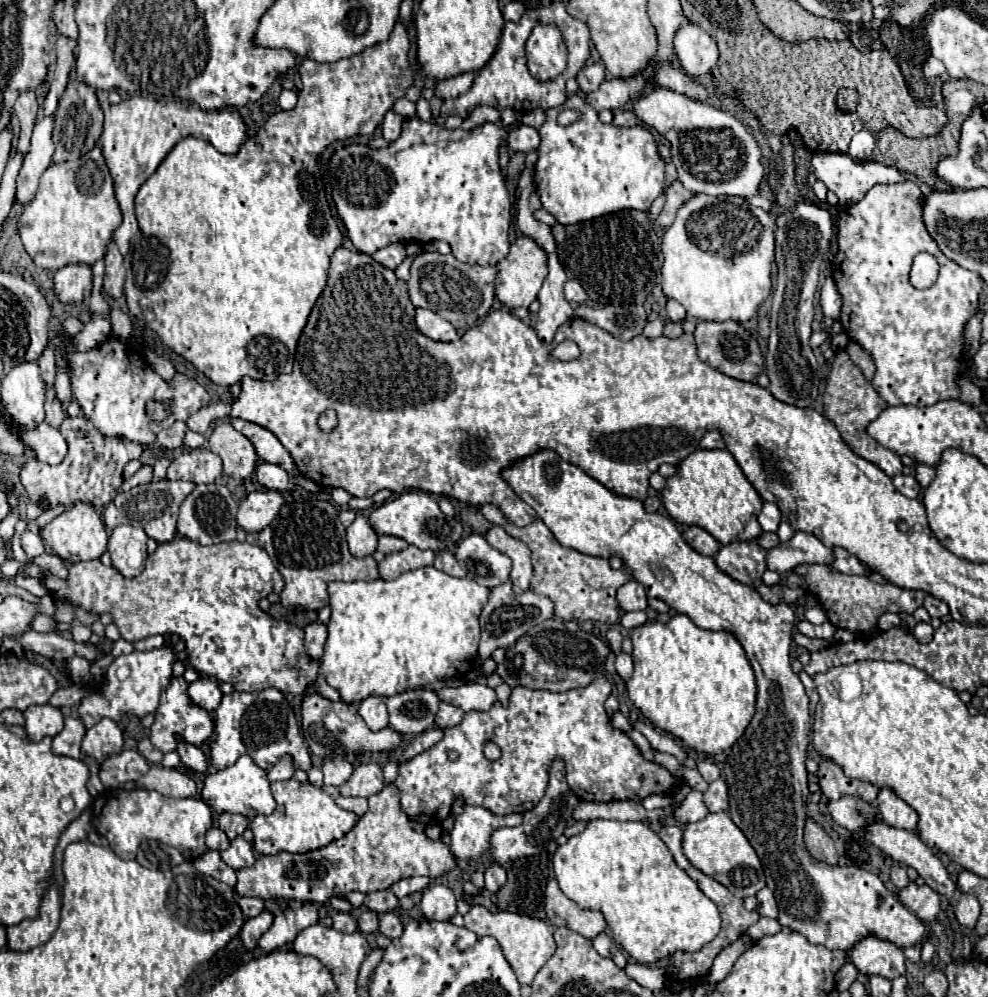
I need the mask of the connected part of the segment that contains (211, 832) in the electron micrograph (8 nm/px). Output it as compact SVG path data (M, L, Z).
M214 825L214 827L210 827L210 829L206 831L206 847L208 847L208 849L224 851L224 849L228 849L228 845L230 845L230 841L228 841L226 833L222 833L220 827Z

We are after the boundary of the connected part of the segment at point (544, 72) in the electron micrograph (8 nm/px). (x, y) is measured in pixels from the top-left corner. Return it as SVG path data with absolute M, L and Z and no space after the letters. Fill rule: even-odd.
M536 25L526 41L526 65L536 81L554 80L567 65L566 41L556 25Z

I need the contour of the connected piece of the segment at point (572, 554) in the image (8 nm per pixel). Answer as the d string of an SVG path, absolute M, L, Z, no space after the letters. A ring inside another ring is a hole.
M482 505L480 511L492 525L502 525L512 537L516 537L528 545L528 549L532 551L532 567L534 567L532 589L536 593L552 599L556 617L560 617L564 621L590 619L590 621L600 621L600 623L608 623L608 625L618 621L620 607L616 601L616 591L632 579L632 573L628 569L612 569L608 559L590 557L590 555L578 553L574 549L562 547L556 541L556 537L550 533L550 529L542 523L542 519L536 519L526 527L518 527L512 521L508 521L506 515L496 505Z

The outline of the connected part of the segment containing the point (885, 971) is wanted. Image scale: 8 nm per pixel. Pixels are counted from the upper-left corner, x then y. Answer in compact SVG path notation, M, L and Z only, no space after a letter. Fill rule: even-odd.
M876 935L860 939L848 953L850 961L862 975L880 975L886 979L896 979L906 973L904 951Z

